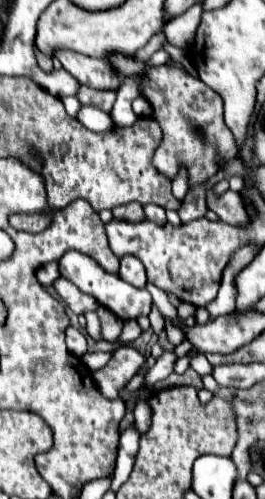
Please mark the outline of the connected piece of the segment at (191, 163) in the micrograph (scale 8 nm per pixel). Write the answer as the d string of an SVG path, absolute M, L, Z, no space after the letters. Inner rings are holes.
M109 53L105 59L115 69L121 83L125 79L135 79L141 85L141 97L151 105L153 119L157 119L163 131L163 139L153 153L153 167L169 181L173 181L179 169L185 167L189 187L201 185L217 173L229 157L237 155L233 135L225 129L221 97L217 97L217 93L213 93L213 89L209 89L201 79L191 77L177 65L151 67L145 61L121 53ZM225 153L229 153L229 157L225 157Z

